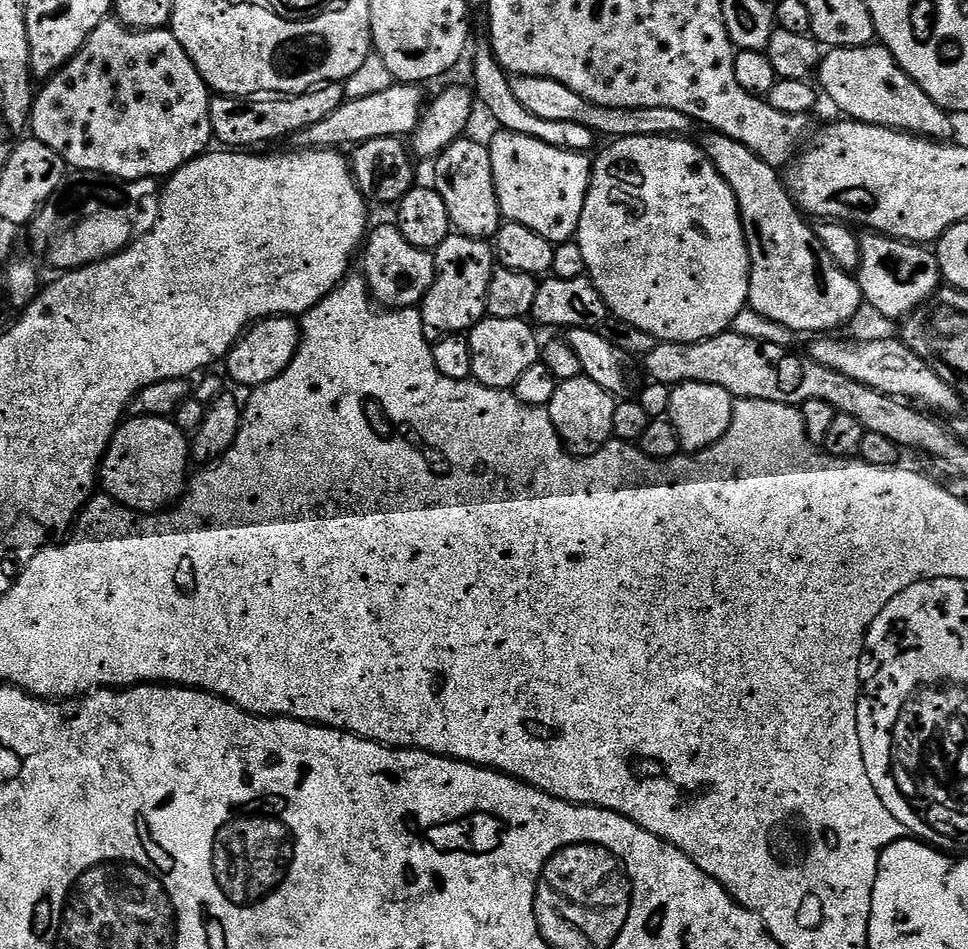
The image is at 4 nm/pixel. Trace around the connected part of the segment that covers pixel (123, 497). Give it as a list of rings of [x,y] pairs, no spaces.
[[[137,416],[128,418],[116,429],[108,444],[98,473],[103,491],[133,512],[155,514],[176,503],[190,479],[190,440],[168,418]]]

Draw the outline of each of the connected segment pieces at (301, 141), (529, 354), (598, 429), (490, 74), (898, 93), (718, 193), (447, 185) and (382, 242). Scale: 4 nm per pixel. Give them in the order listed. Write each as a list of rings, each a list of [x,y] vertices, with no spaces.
[[[395,82],[388,90],[379,91],[368,98],[358,98],[357,100],[345,99],[342,106],[338,106],[338,110],[334,110],[334,114],[330,114],[330,118],[322,118],[322,122],[318,122],[315,126],[310,126],[305,132],[297,132],[294,137],[295,147],[303,150],[306,148],[330,148],[339,149],[340,144],[349,144],[355,146],[357,144],[365,144],[367,140],[374,138],[397,138],[411,137],[412,132],[418,126],[420,114],[426,104],[426,96],[424,100],[423,87],[414,84],[401,84]]]
[[[488,316],[477,322],[472,331],[467,333],[471,379],[486,388],[515,389],[518,378],[522,378],[522,374],[526,374],[526,370],[530,370],[530,366],[534,366],[541,359],[542,340],[536,337],[535,330],[537,331],[527,319]]]
[[[583,374],[559,381],[554,390],[554,398],[547,404],[550,422],[554,422],[554,430],[560,436],[560,442],[571,455],[577,458],[595,456],[605,444],[613,439],[614,410],[618,400],[598,382]]]
[[[487,39],[478,41],[476,44],[476,61],[472,64],[473,81],[471,80],[471,83],[474,85],[477,101],[482,105],[482,108],[485,108],[500,123],[499,127],[503,131],[529,136],[567,152],[591,153],[591,148],[598,141],[596,133],[586,126],[582,126],[581,123],[547,121],[545,118],[538,118],[537,115],[530,114],[529,110],[526,110],[514,98],[514,93],[510,90],[509,77],[509,73],[505,72],[496,60],[491,43]]]
[[[879,43],[866,48],[833,48],[823,53],[818,69],[819,87],[850,120],[883,128],[897,128],[914,136],[943,141],[952,132],[949,113],[939,108],[900,68],[892,53]]]
[[[675,135],[630,136],[613,139],[609,144],[612,145],[600,157],[595,157],[592,165],[592,183],[588,185],[588,197],[574,240],[582,246],[582,258],[586,258],[588,267],[586,275],[608,304],[611,315],[638,326],[638,330],[646,330],[646,334],[650,334],[657,342],[669,344],[697,344],[700,340],[709,340],[729,331],[734,318],[738,318],[738,314],[749,307],[748,287],[752,273],[734,190],[726,178],[718,174],[714,162],[710,162],[703,147],[699,143],[691,144],[688,138],[677,138]]]
[[[461,138],[454,141],[441,156],[436,157],[434,187],[438,194],[442,194],[446,210],[450,210],[450,222],[457,233],[475,240],[491,241],[502,223],[502,213],[494,186],[494,170],[488,153],[489,145],[468,139]]]
[[[388,222],[388,224],[380,224],[375,228],[376,225],[367,233],[362,245],[362,256],[364,252],[362,275],[365,282],[368,283],[368,291],[372,293],[373,301],[389,310],[414,308],[423,304],[424,295],[428,293],[430,286],[434,286],[434,278],[436,277],[435,255],[429,249],[419,248],[406,242],[406,238],[402,238],[402,234],[395,223]]]

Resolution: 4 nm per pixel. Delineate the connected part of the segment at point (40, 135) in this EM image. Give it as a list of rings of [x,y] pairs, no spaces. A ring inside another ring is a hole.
[[[115,18],[104,20],[92,31],[90,38],[86,38],[86,42],[77,56],[66,67],[60,68],[54,75],[48,77],[41,88],[44,89],[41,92],[39,89],[35,93],[32,102],[31,135],[38,142],[50,146],[50,150],[58,153],[64,159],[65,165],[72,170],[100,172],[103,176],[109,177],[116,182],[141,180],[142,178],[167,178],[173,172],[177,172],[182,165],[188,164],[195,160],[196,157],[204,155],[206,149],[214,140],[212,127],[210,126],[210,106],[212,101],[208,84],[202,78],[202,74],[198,74],[194,62],[190,62],[186,50],[182,50],[178,38],[174,38],[174,34],[167,27],[133,30],[125,28]]]

